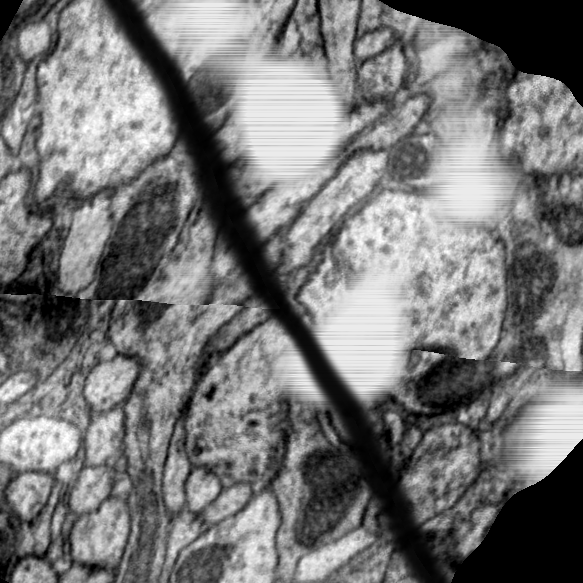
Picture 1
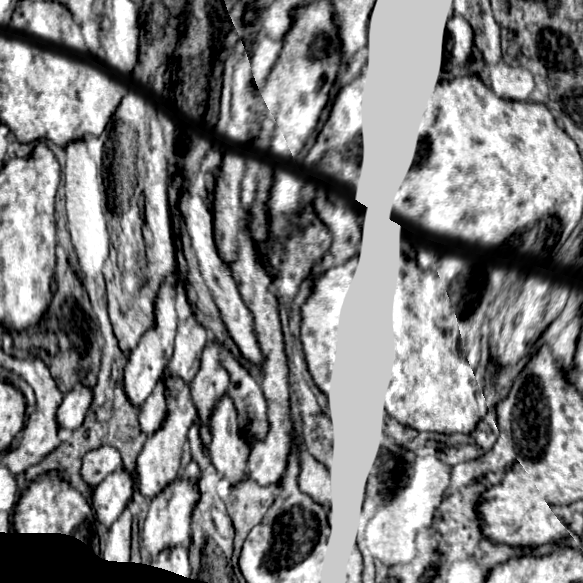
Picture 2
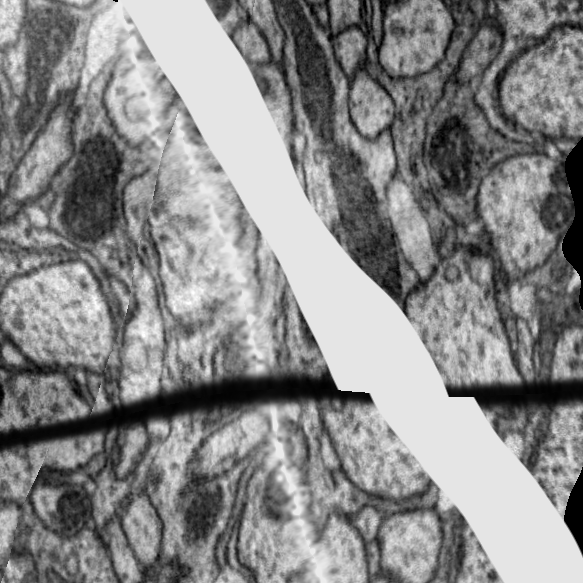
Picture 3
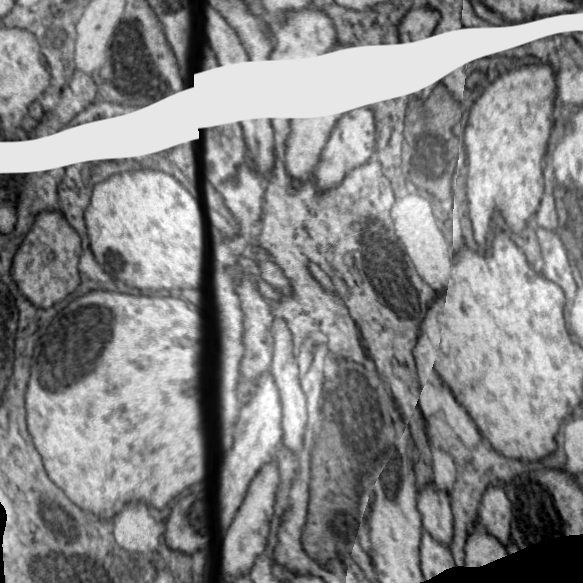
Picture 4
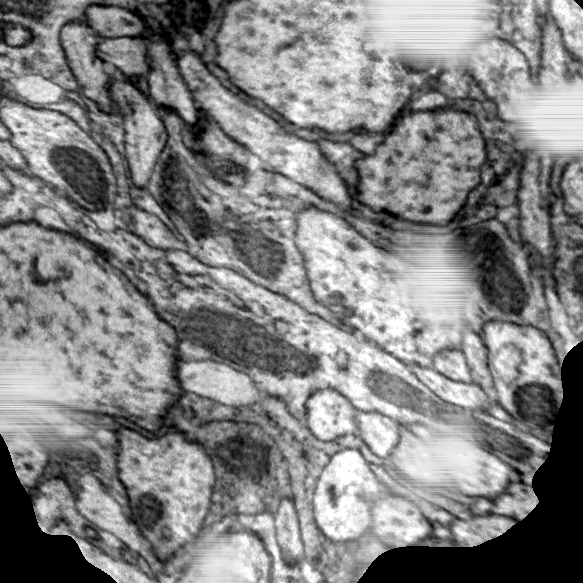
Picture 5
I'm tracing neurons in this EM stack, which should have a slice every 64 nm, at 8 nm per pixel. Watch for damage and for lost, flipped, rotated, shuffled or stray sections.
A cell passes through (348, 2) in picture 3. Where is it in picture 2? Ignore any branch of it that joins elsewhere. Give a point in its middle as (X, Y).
(159, 464)

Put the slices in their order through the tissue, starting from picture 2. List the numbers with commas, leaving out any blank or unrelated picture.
2, 4, 1, 5, 3

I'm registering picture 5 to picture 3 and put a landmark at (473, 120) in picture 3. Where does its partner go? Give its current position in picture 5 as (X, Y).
(256, 505)

